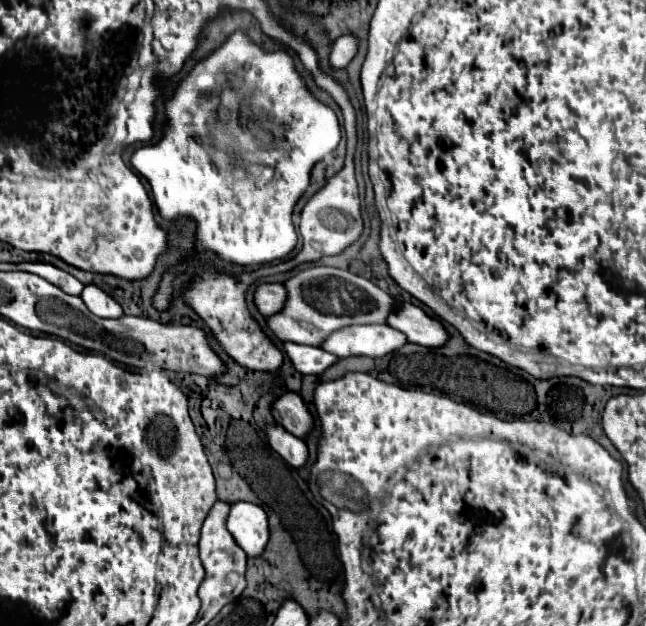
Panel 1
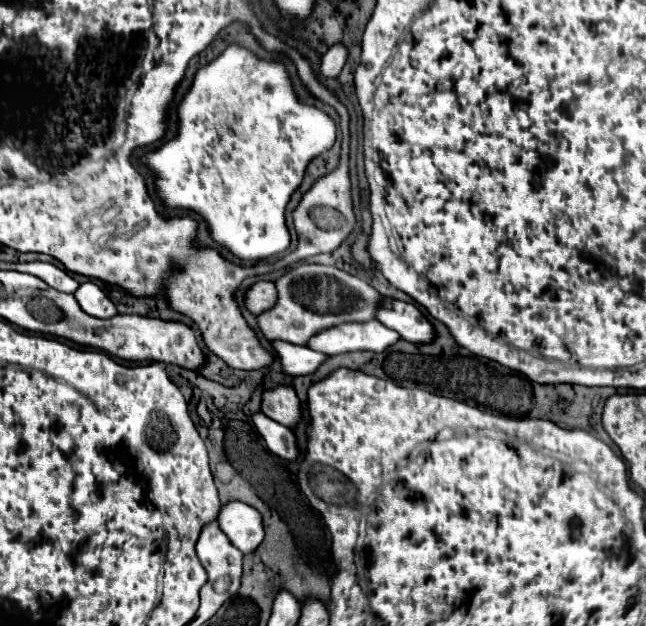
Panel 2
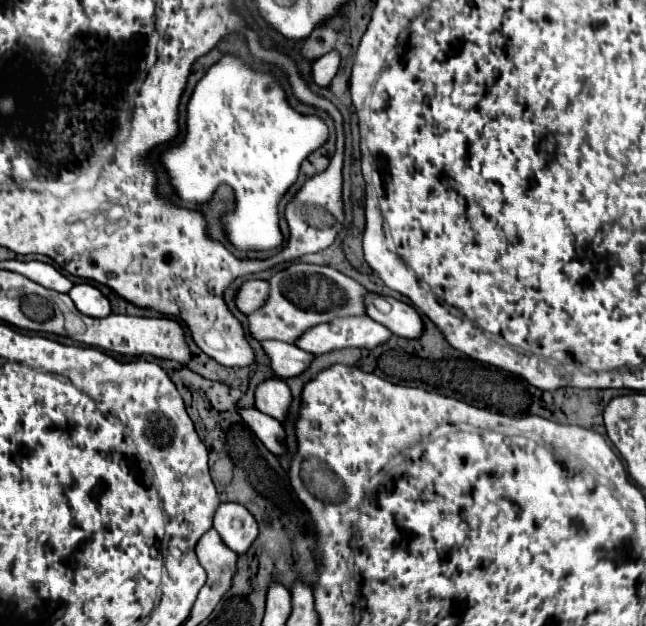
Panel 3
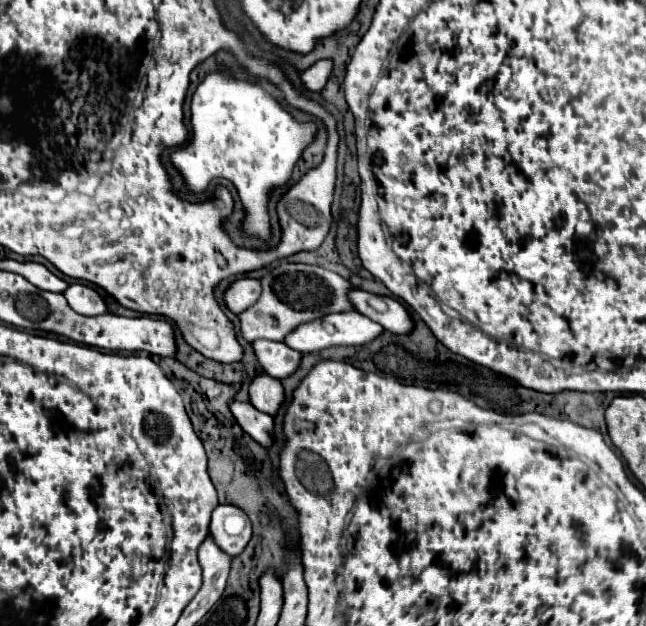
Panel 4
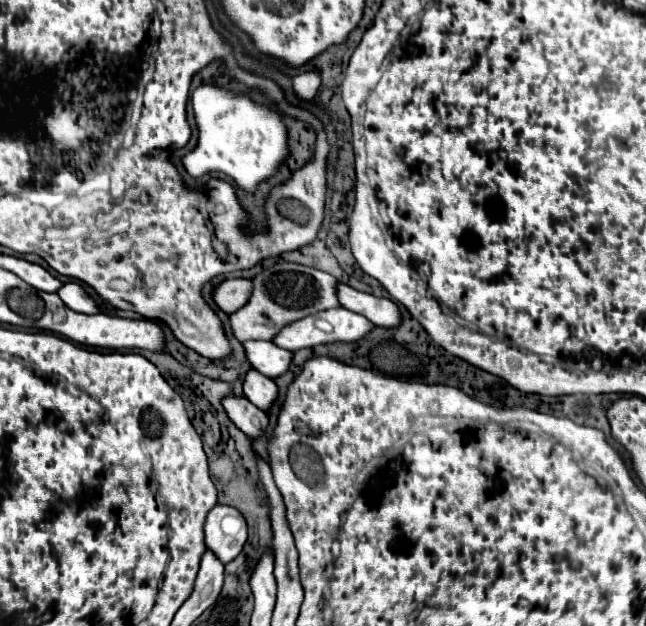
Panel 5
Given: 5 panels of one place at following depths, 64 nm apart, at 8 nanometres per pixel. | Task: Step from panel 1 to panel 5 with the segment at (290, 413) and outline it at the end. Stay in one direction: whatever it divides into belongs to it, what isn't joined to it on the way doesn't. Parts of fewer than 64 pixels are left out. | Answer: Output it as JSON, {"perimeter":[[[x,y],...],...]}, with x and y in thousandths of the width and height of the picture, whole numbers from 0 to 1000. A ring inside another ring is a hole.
{"perimeter":[[[396,591],[381,594],[378,610],[375,610],[375,623],[378,623],[378,633],[409,658],[421,649],[421,642],[430,633],[430,620],[427,620],[424,607],[412,604],[409,597],[402,597]]]}

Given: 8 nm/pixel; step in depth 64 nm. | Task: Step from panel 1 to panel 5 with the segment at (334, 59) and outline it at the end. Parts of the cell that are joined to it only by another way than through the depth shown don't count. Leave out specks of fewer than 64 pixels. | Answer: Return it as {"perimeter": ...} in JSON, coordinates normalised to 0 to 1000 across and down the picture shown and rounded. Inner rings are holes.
{"perimeter":[[[471,115],[464,121],[452,125],[452,144],[458,150],[458,157],[464,157],[467,163],[480,163],[486,157],[486,150],[495,141],[495,118],[492,115]]]}

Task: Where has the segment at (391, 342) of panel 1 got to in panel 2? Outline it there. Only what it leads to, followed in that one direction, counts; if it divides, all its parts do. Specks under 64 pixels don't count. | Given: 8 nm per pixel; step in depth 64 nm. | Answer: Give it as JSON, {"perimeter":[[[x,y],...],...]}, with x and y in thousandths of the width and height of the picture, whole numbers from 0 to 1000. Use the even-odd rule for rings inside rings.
{"perimeter":[[[570,511],[563,518],[523,518],[520,524],[505,524],[502,530],[483,537],[483,543],[477,543],[474,553],[508,569],[545,559],[594,562],[616,540],[619,537],[610,527],[598,524],[585,511]]]}

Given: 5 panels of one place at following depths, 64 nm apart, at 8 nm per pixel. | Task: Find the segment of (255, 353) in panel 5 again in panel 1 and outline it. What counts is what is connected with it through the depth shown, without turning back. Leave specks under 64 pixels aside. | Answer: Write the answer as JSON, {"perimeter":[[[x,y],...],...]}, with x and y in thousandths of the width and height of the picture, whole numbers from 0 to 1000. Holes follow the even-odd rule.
{"perimeter":[[[440,546],[437,562],[443,562],[455,591],[464,597],[498,597],[511,581],[523,575],[520,569],[514,569],[511,562],[502,562],[492,553],[471,553],[471,550],[452,550],[452,546]]]}

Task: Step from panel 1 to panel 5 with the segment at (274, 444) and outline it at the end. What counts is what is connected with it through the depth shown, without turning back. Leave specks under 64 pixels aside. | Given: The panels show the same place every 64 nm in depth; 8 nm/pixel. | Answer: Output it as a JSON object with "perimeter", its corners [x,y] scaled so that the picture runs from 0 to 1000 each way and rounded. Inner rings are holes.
{"perimeter":[[[347,633],[344,649],[365,684],[372,684],[384,700],[402,696],[406,687],[415,681],[415,665],[402,652],[390,649],[390,642],[378,633]]]}

